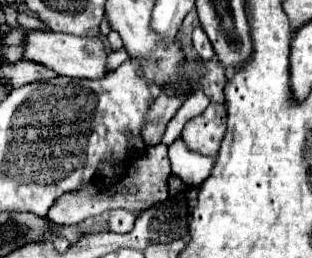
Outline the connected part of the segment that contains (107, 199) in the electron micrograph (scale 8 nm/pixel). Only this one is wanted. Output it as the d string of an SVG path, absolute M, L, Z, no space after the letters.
M159 144L159 146L151 146L147 148L145 156L133 158L129 170L127 170L127 177L124 177L117 184L103 184L103 182L93 182L93 184L83 184L81 188L63 194L59 198L59 202L55 202L47 214L47 218L59 226L73 226L83 222L85 218L97 216L106 210L129 210L135 216L141 216L143 210L148 210L155 206L157 202L163 202L167 198L167 176L171 172L169 166L169 158L167 158L167 146Z

